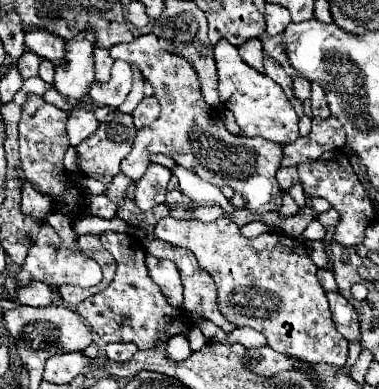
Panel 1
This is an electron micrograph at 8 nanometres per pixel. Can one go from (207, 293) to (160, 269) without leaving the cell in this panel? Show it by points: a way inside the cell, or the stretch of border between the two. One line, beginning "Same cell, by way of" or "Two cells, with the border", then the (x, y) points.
Two cells, with the border (146, 253), (157, 258), (169, 259), (175, 263), (182, 280), (182, 287), (184, 288), (184, 311)

